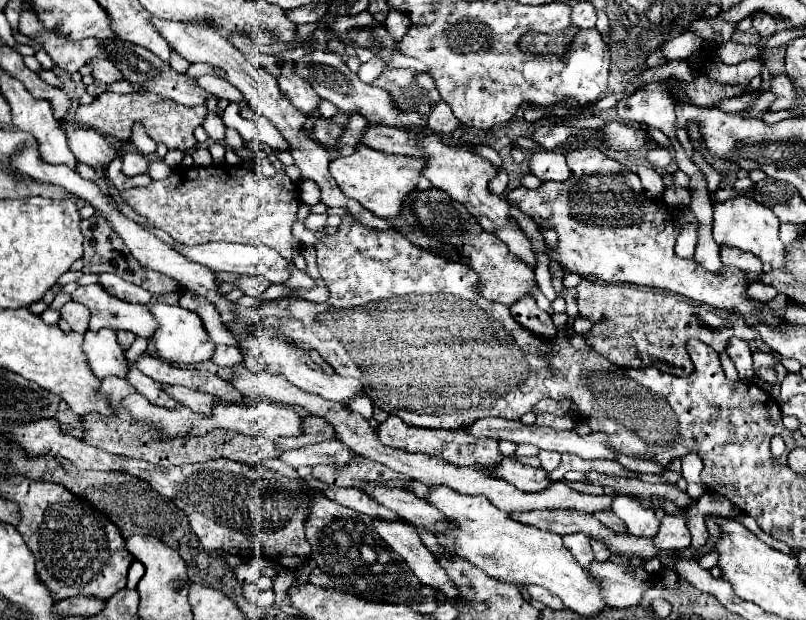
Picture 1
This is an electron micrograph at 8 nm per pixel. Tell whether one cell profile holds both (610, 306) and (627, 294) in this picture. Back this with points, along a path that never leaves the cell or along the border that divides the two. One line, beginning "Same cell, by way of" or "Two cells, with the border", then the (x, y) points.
Same cell, by way of (620, 289)

